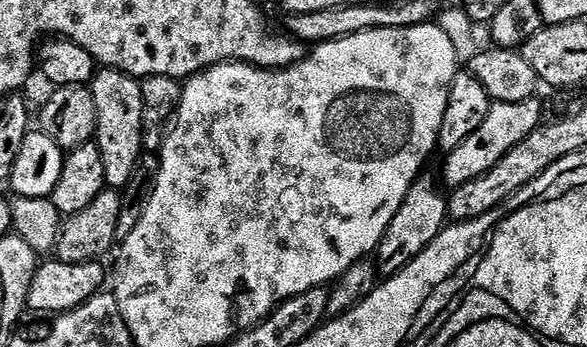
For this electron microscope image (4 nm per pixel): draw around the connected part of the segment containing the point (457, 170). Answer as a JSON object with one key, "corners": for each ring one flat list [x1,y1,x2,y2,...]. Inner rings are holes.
{"corners":[[538,98,516,103,492,102,489,117,485,117,481,129,477,129,477,133,472,133,462,145,457,145,457,149,446,152,444,159,447,160,443,163,442,182,446,186,448,183,448,188,454,189,489,173,511,149,521,145,521,141,525,141,525,137,529,137,529,133,533,133,533,129,541,126,544,116,542,117,543,107,539,102]]}

